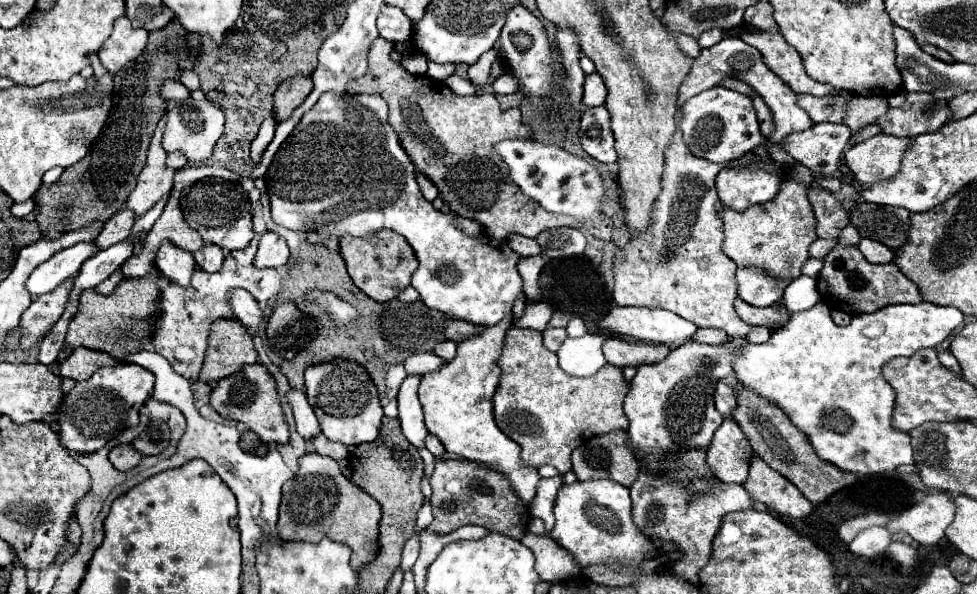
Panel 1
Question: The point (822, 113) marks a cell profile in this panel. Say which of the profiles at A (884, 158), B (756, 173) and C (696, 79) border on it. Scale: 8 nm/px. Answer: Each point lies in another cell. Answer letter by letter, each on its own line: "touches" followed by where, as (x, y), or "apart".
A: apart
B: apart
C: touches (803, 108)

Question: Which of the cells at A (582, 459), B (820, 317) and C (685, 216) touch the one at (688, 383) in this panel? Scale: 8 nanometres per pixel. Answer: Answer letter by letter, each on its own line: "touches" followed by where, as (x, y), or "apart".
A: touches (631, 446)
B: touches (735, 358)
C: touches (737, 336)

